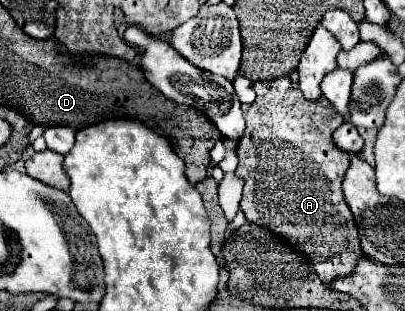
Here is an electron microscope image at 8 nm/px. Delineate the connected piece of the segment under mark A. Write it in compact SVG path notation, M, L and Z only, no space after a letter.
M288 76L274 80L254 82L256 100L244 104L242 112L246 118L246 130L238 140L238 168L236 174L244 178L244 194L240 200L240 210L248 222L266 226L286 238L298 252L306 254L314 264L314 270L326 286L336 276L350 274L358 256L362 256L358 230L354 218L342 196L342 178L350 164L350 154L342 152L332 142L332 132L342 126L344 118L334 110L332 102L320 96L318 100L306 100L300 88L292 86Z

